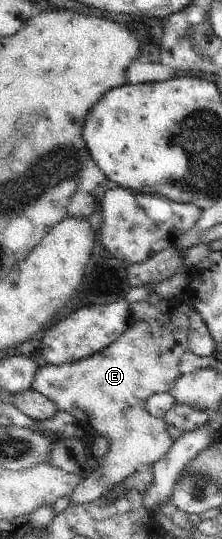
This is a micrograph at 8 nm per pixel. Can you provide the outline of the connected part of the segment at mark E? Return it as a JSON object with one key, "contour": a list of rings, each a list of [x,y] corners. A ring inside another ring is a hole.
{"contour":[[[184,297],[178,301],[167,300],[162,298],[156,304],[150,304],[148,299],[140,300],[137,302],[131,303],[132,307],[130,308],[131,318],[129,319],[128,327],[126,331],[120,335],[114,343],[111,343],[108,347],[105,347],[102,351],[99,351],[97,354],[91,355],[90,357],[65,364],[46,364],[44,366],[40,366],[38,371],[35,373],[31,388],[39,391],[43,396],[46,396],[50,401],[53,401],[53,404],[60,411],[68,411],[70,415],[73,415],[82,426],[90,425],[92,428],[95,428],[100,434],[104,437],[107,437],[111,441],[111,448],[109,452],[103,457],[103,459],[99,462],[99,467],[96,470],[92,470],[88,472],[88,475],[84,477],[82,483],[76,490],[70,495],[70,503],[72,505],[84,505],[84,503],[90,503],[90,501],[94,502],[96,499],[99,499],[104,493],[108,493],[108,491],[112,491],[113,487],[116,487],[123,479],[126,479],[129,475],[132,475],[134,472],[145,469],[148,466],[152,466],[153,463],[156,463],[159,459],[162,459],[170,451],[170,448],[173,444],[173,439],[170,437],[168,427],[166,427],[166,423],[163,418],[152,417],[145,409],[144,404],[146,400],[154,394],[160,392],[169,392],[174,385],[174,382],[181,376],[179,372],[179,363],[182,359],[184,353],[188,349],[188,332],[189,332],[189,319],[195,307],[190,298]]]}

